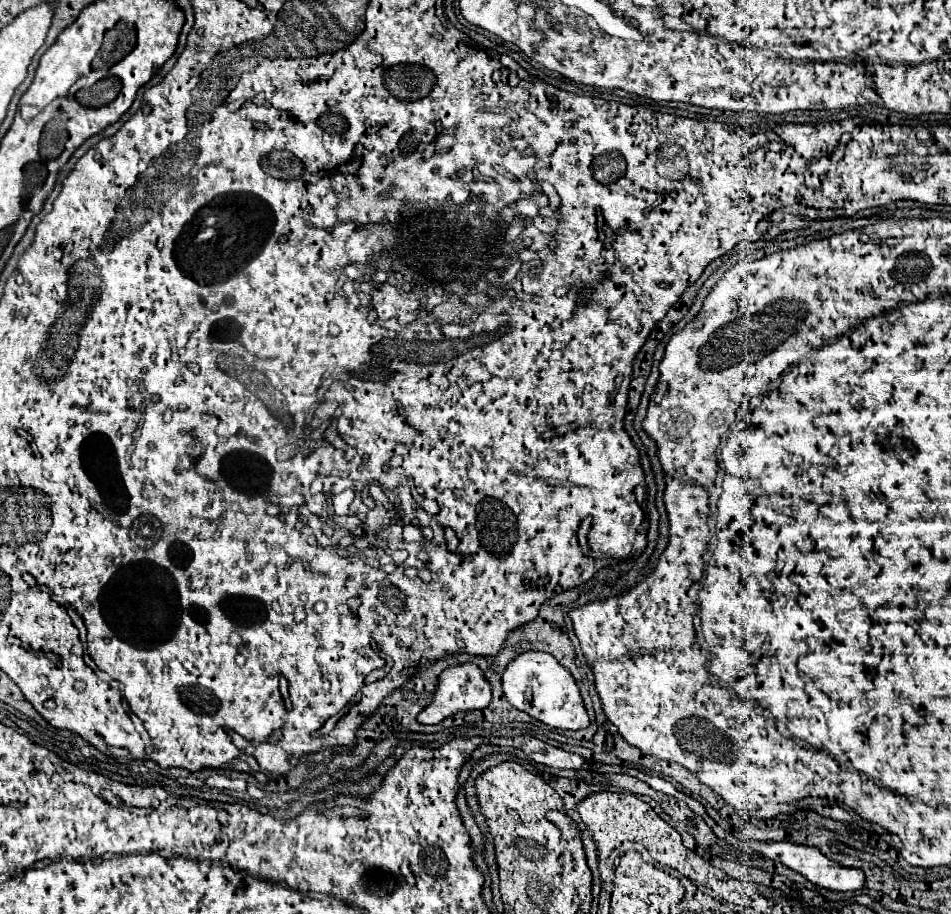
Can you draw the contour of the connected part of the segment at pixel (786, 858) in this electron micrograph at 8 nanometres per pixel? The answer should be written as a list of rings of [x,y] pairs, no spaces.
[[[761,842],[755,850],[760,855],[773,858],[775,862],[781,862],[787,868],[803,874],[809,882],[817,884],[819,888],[827,888],[827,890],[833,890],[833,892],[853,892],[853,890],[863,888],[863,884],[865,884],[863,870],[859,870],[859,868],[843,868],[837,862],[829,860],[827,856],[823,856],[817,848],[799,846],[799,844],[793,842]]]

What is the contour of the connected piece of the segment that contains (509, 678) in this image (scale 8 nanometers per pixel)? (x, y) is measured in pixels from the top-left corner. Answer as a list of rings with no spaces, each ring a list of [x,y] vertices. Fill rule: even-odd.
[[[531,650],[517,656],[503,672],[503,692],[511,706],[527,712],[529,716],[541,720],[547,726],[563,730],[581,730],[589,726],[589,714],[583,706],[583,698],[579,694],[575,678],[547,652]]]

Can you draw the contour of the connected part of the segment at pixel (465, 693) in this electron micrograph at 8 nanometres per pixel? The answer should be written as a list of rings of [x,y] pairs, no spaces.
[[[461,664],[447,668],[437,684],[433,702],[417,714],[417,722],[424,725],[435,725],[455,714],[457,710],[481,710],[491,702],[491,686],[485,680],[483,672],[475,664]]]

